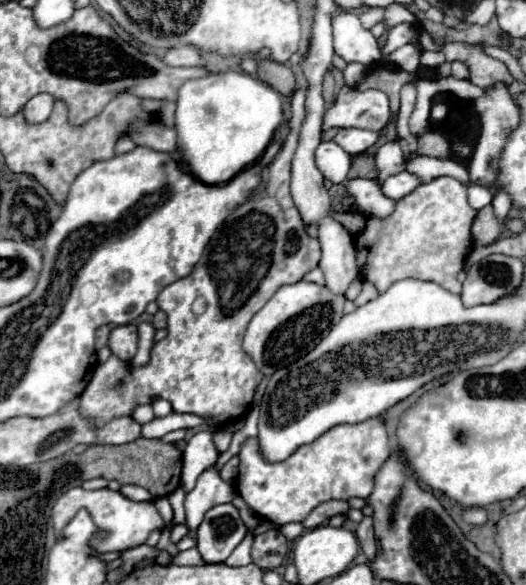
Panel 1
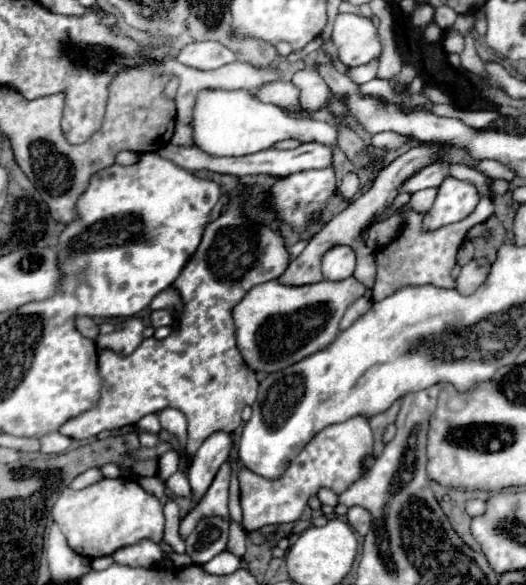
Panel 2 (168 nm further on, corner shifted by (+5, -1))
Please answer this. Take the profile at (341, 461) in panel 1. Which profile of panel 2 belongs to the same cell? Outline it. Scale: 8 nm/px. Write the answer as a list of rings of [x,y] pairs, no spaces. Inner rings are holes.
[[[353,416],[347,422],[327,426],[321,430],[293,460],[281,480],[265,480],[263,476],[253,476],[245,466],[239,468],[239,484],[241,484],[241,510],[243,520],[241,526],[247,532],[259,530],[263,526],[273,524],[289,524],[297,522],[303,514],[305,504],[319,488],[331,488],[333,492],[343,492],[361,476],[361,462],[373,456],[373,432],[369,426],[369,418]]]

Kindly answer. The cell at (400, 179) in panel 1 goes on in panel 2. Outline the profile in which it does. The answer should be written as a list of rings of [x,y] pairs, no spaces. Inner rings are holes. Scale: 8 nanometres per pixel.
[[[435,162],[427,168],[423,168],[421,172],[417,172],[417,176],[411,176],[405,182],[405,188],[401,188],[401,192],[415,194],[415,192],[425,190],[425,188],[439,188],[447,176],[449,176],[449,164],[447,162]]]

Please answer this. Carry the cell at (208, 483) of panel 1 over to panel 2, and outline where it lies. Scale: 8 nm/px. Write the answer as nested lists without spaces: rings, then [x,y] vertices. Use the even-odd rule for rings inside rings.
[[[213,432],[197,450],[197,454],[191,460],[191,466],[187,470],[189,476],[189,484],[195,492],[195,498],[201,498],[209,484],[213,482],[213,476],[217,474],[217,470],[221,468],[221,464],[229,458],[229,450],[231,450],[233,438],[229,432]]]

